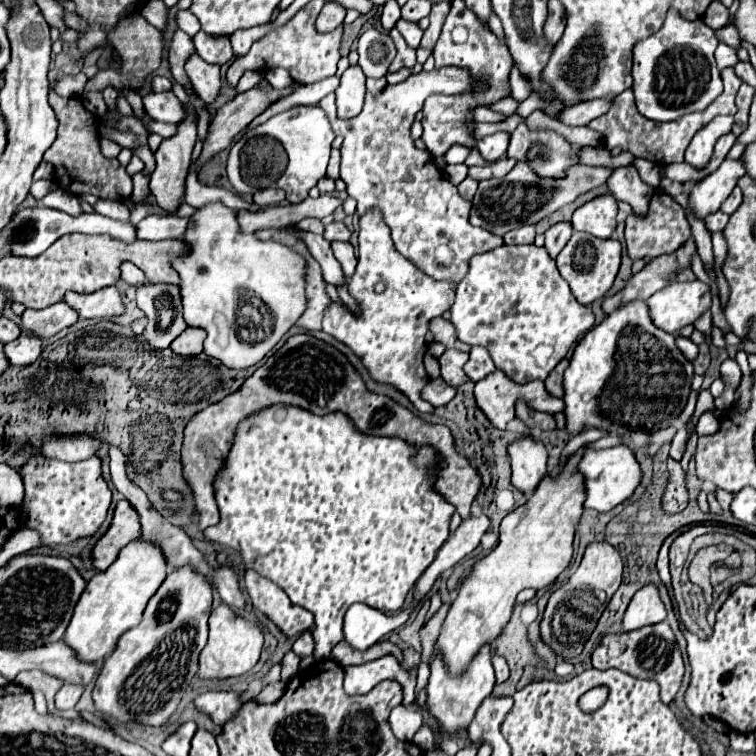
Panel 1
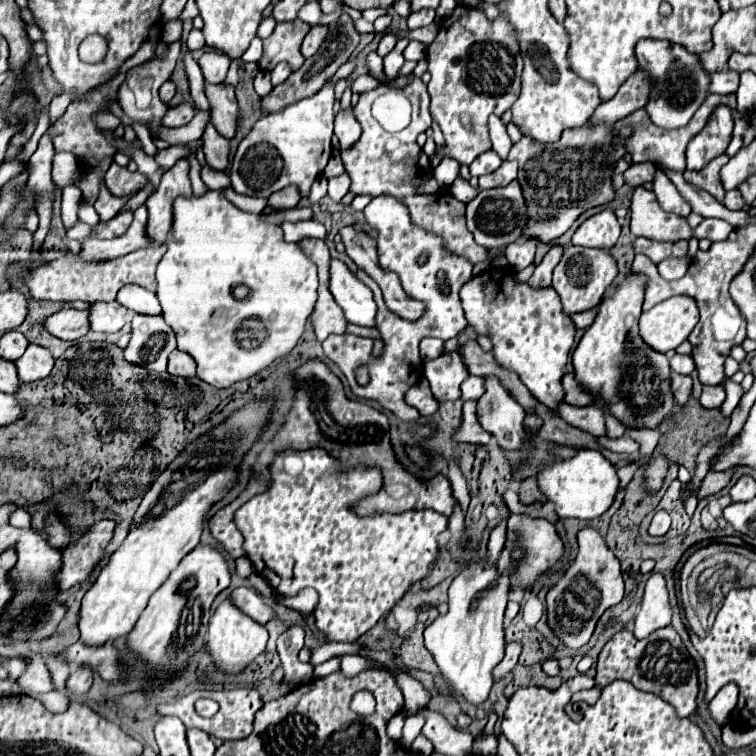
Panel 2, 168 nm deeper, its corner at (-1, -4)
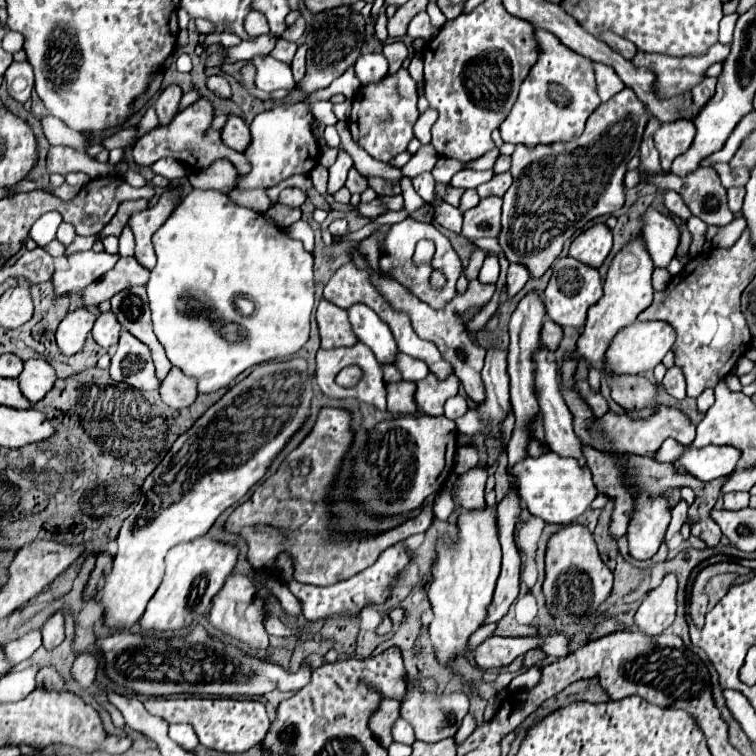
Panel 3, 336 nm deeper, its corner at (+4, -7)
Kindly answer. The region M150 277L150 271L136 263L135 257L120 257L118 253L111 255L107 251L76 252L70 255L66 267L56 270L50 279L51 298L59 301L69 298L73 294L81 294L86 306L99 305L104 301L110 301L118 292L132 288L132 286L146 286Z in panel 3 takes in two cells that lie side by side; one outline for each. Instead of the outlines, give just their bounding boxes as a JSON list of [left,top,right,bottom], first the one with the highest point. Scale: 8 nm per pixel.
[[50,251,118,301],[81,257,150,306]]

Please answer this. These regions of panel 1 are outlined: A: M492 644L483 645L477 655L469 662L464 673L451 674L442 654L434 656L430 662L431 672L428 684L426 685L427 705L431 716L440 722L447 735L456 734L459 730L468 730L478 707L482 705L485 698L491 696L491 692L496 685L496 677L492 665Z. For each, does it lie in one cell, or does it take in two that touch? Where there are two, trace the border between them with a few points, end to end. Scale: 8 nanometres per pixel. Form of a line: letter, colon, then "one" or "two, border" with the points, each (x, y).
A: one

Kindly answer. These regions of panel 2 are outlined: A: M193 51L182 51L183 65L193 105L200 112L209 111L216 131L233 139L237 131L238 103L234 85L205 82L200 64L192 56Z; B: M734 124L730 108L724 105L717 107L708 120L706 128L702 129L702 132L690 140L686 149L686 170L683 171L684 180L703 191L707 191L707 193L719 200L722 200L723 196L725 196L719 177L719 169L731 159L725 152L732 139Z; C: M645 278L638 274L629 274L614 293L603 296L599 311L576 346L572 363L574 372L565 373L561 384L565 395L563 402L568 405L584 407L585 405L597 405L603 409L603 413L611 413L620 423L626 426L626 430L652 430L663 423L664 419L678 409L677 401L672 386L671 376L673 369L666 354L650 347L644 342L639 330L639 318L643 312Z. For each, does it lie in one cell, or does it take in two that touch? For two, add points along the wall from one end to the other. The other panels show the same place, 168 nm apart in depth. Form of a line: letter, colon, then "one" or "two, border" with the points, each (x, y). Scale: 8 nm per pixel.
A: two, border (205, 82), (203, 91), (208, 101), (209, 110)
B: two, border (724, 153), (722, 152), (714, 156), (699, 170), (686, 169)
C: two, border (573, 373), (574, 380), (588, 393), (593, 403)

